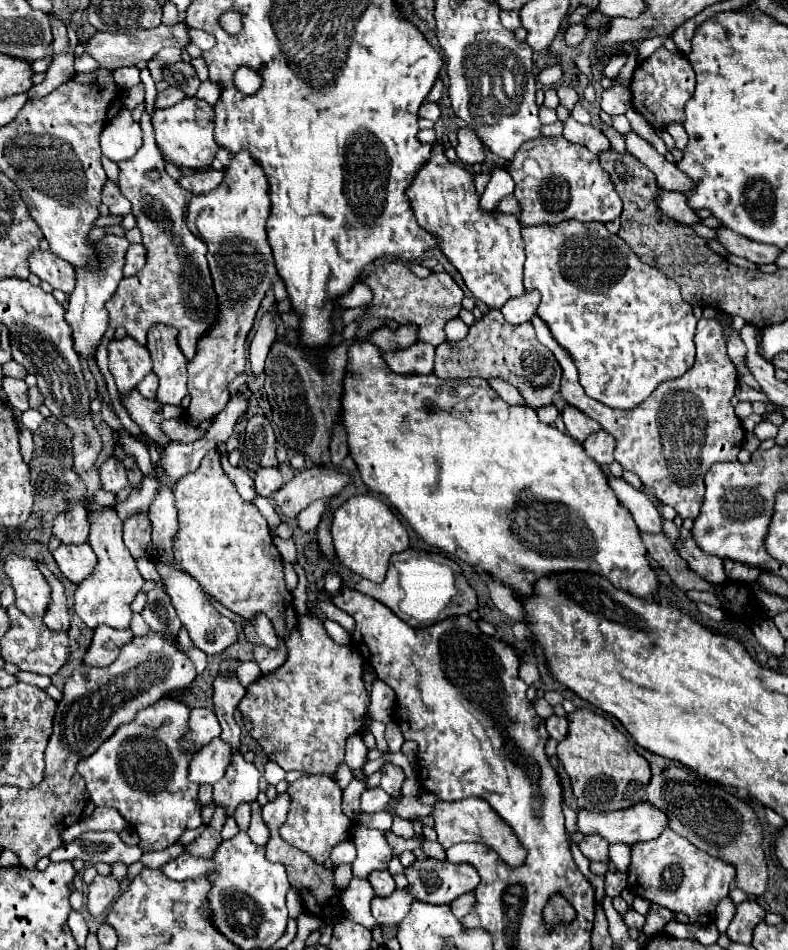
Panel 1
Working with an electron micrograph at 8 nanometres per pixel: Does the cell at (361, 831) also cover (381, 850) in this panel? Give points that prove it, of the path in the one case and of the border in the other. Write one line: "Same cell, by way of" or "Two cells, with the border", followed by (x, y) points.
Same cell, by way of (370, 843)

